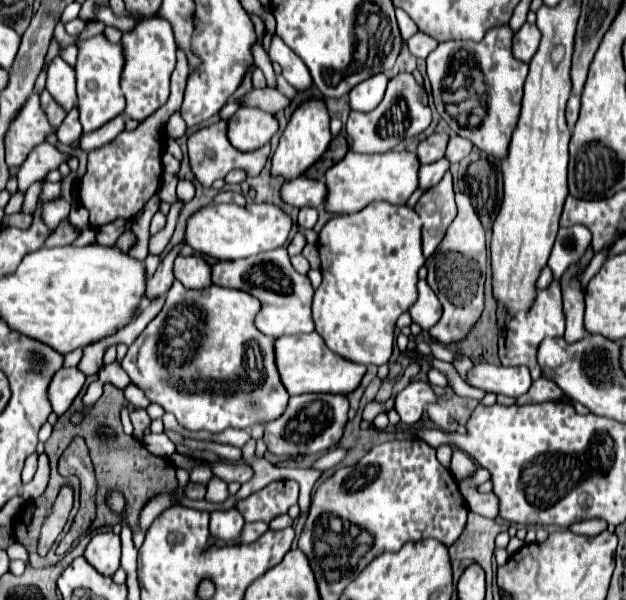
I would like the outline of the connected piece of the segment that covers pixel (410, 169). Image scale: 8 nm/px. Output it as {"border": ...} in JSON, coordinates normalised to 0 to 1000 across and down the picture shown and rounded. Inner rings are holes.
{"border":[[[554,253],[516,293],[522,310],[519,350],[529,357],[564,357],[599,333],[621,340],[647,340],[666,317],[669,267],[663,253],[615,253],[615,257],[570,257]]]}

